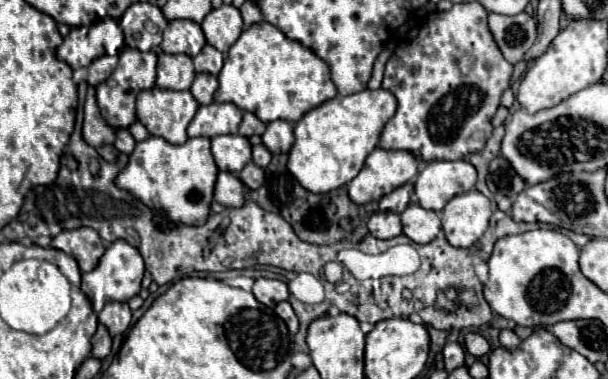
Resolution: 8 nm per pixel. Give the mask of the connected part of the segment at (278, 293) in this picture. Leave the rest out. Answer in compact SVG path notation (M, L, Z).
M257 278L255 286L253 286L253 294L261 304L275 308L277 302L289 298L289 288L287 288L287 282L283 282L283 280Z

